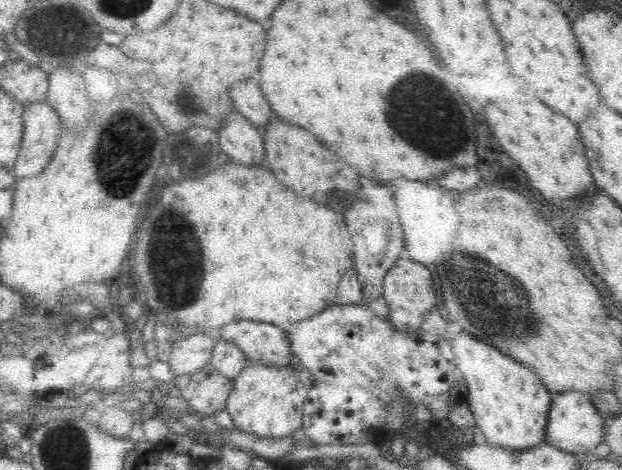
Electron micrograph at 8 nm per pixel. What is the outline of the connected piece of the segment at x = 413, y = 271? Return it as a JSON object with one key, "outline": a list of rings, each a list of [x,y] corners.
{"outline":[[[400,259],[390,268],[387,287],[384,291],[386,304],[390,306],[389,321],[397,329],[417,331],[421,319],[433,307],[441,307],[440,302],[435,302],[435,292],[439,290],[433,286],[437,284],[436,277],[432,274],[430,266],[407,259]]]}

